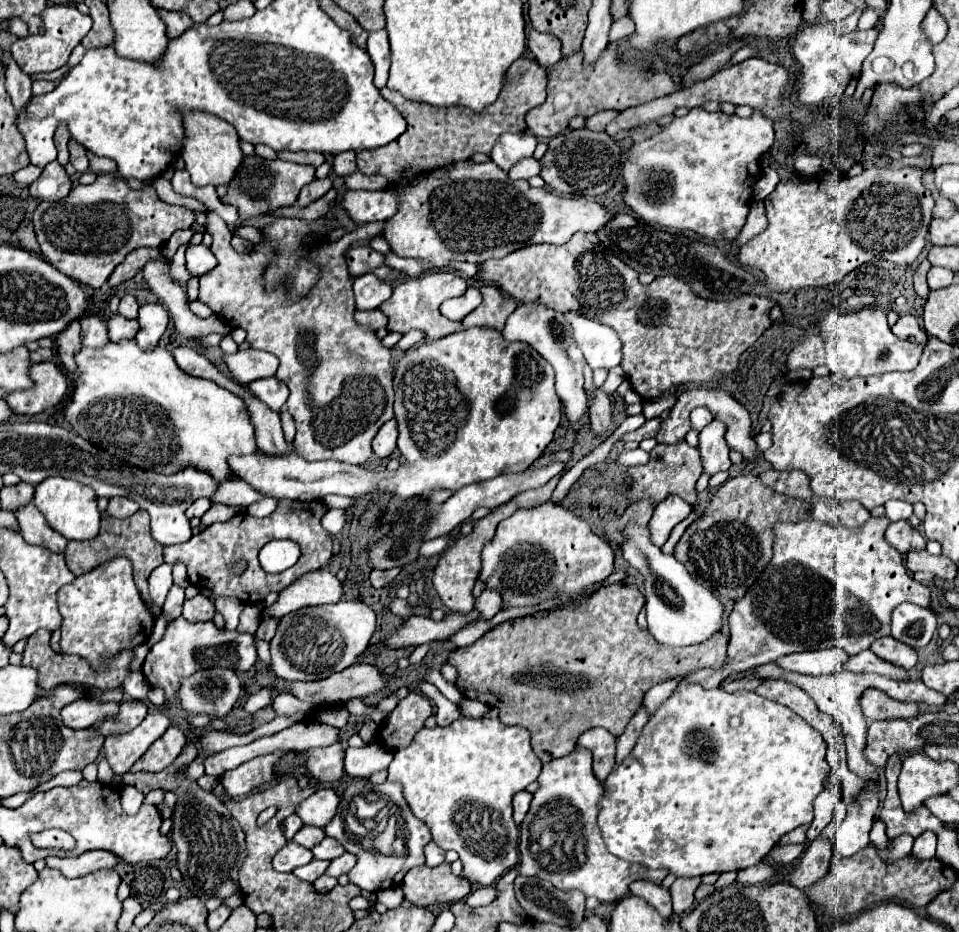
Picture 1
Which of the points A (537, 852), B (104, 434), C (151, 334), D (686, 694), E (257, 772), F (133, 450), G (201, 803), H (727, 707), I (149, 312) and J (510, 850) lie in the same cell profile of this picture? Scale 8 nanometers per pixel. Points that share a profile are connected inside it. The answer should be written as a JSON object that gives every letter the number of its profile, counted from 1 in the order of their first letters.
{"A":1,"B":2,"C":3,"D":4,"E":5,"F":2,"G":6,"H":4,"I":3,"J":7}

